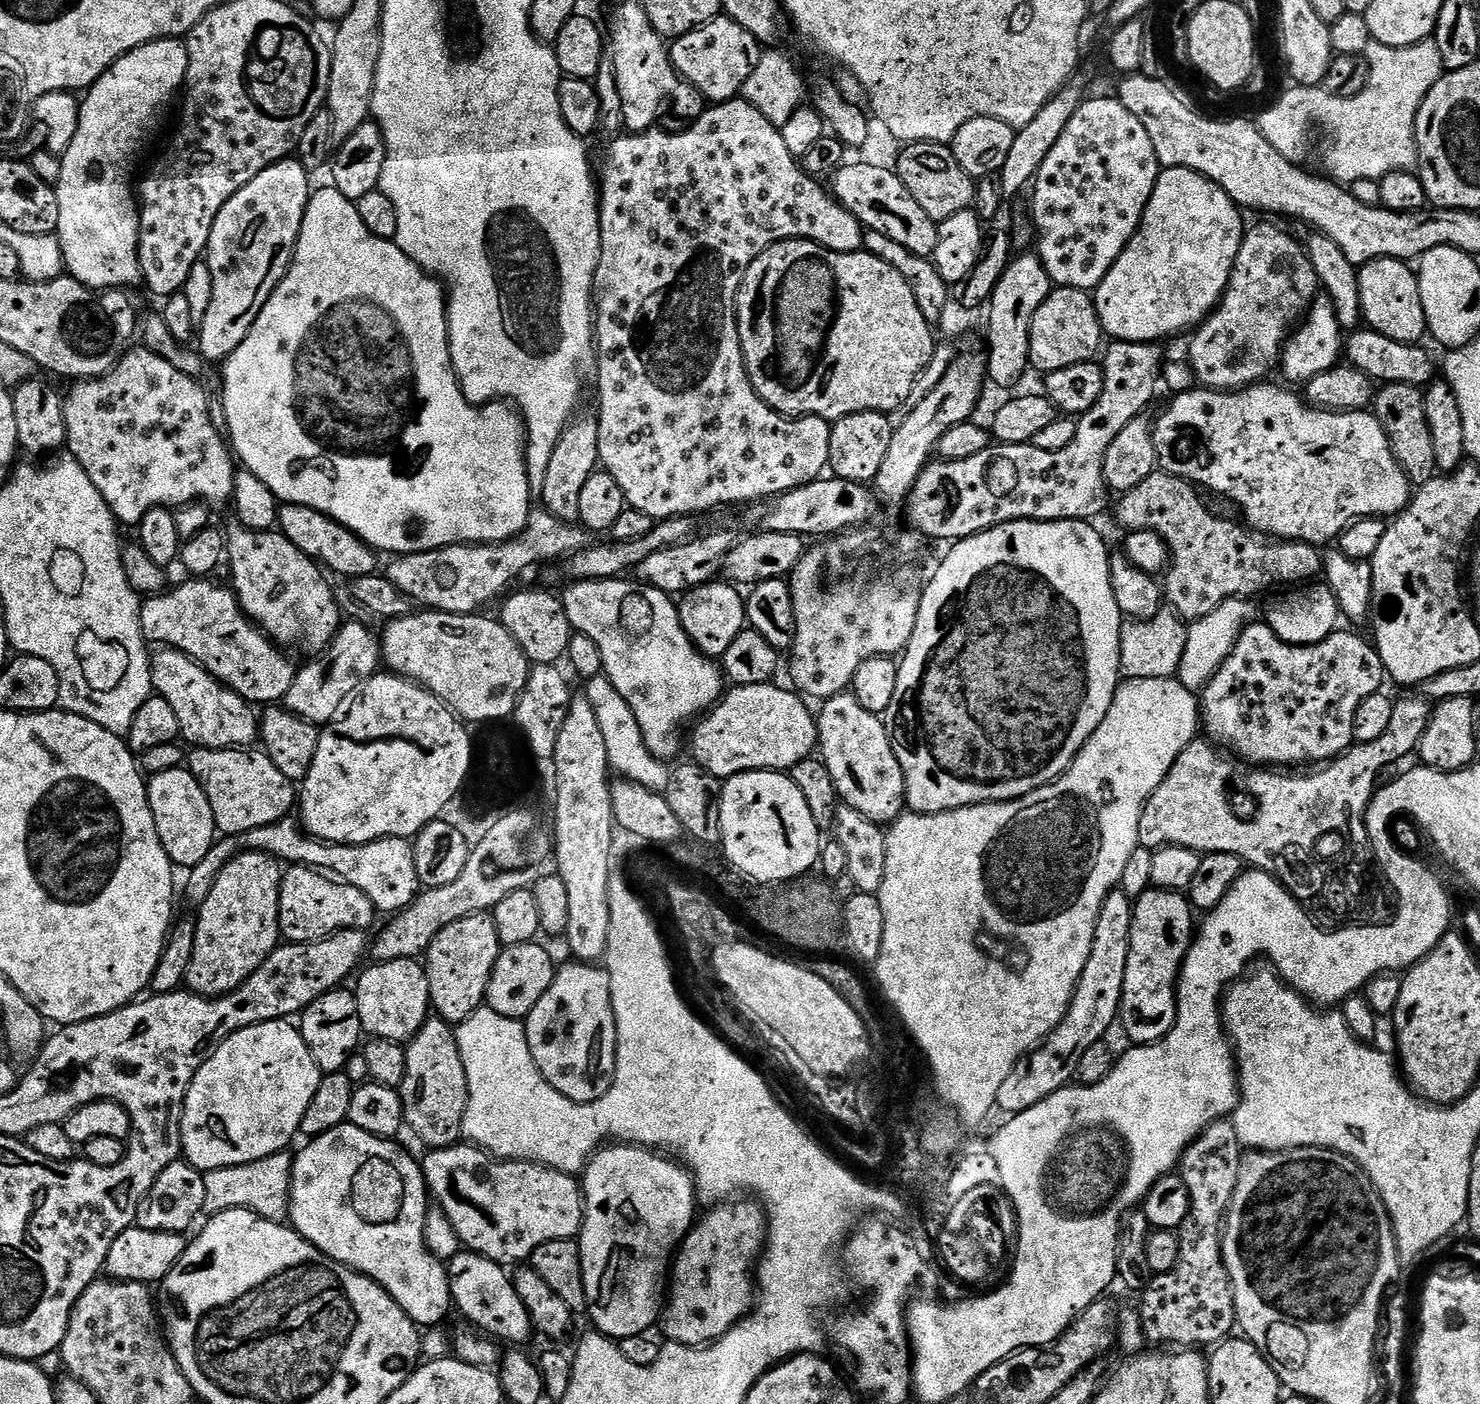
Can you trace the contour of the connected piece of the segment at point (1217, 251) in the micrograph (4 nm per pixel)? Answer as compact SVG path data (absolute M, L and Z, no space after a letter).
M1189 168L1163 169L1158 182L1154 186L1154 194L1146 206L1144 216L1140 219L1140 229L1136 231L1134 238L1126 246L1126 250L1122 250L1118 262L1114 262L1114 266L1108 271L1106 278L1100 283L1100 287L1095 289L1096 313L1100 319L1103 335L1105 337L1112 336L1108 338L1126 344L1151 344L1153 342L1164 342L1167 336L1172 336L1175 332L1184 332L1187 328L1192 330L1203 324L1215 312L1216 305L1220 303L1220 299L1228 290L1230 274L1234 270L1234 262L1238 258L1238 250L1242 246L1246 231L1246 223L1244 224L1240 215L1242 215L1241 209L1232 201L1230 194L1226 190L1222 190L1222 186L1218 186L1210 178L1206 178Z

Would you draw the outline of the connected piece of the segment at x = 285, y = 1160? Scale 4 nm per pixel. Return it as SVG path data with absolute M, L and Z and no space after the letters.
M285 1150L278 1154L270 1154L270 1158L262 1158L258 1162L205 1172L206 1202L204 1203L204 1212L209 1217L214 1217L219 1212L245 1208L267 1220L287 1221L293 1159L293 1153Z

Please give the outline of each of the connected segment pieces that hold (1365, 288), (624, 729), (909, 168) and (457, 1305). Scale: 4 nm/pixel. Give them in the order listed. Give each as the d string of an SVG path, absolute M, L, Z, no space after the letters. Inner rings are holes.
M1372 260L1369 264L1363 265L1356 277L1356 285L1360 295L1360 311L1363 323L1368 323L1365 325L1371 331L1382 334L1386 338L1394 338L1394 342L1420 344L1425 339L1428 323L1426 322L1426 314L1422 310L1420 281L1417 273L1413 269L1411 272L1408 268L1411 267L1402 260Z
M603 674L587 681L586 688L588 688L586 695L590 706L594 708L594 714L598 718L598 726L602 728L602 738L606 740L606 754L611 771L620 772L616 774L646 788L667 789L670 779L669 765L663 760L654 758L654 754L650 754L646 742L642 738L642 730L626 702L626 698L622 698L622 694L618 694L618 690Z
M909 144L899 149L900 157L894 163L896 175L902 178L910 198L930 214L937 222L954 218L954 214L967 212L973 207L976 198L976 180L958 166L951 147L946 144Z
M461 1250L457 1256L453 1256L451 1260L447 1261L446 1264L447 1270L448 1270L448 1281L450 1282L450 1294L452 1295L452 1303L454 1305L455 1311L458 1313L459 1311L461 1312L462 1315L465 1316L466 1319L469 1320L470 1323L469 1325L475 1326L477 1329L483 1330L487 1335L496 1338L499 1337L499 1332L500 1328L502 1331L504 1331L504 1336L508 1340L516 1340L520 1336L520 1324L525 1324L527 1325L529 1323L529 1318L528 1318L528 1311L526 1310L526 1306L522 1306L522 1298L518 1298L518 1294L516 1293L516 1286L515 1283L510 1279L510 1276L507 1276L505 1269L501 1267L501 1265L495 1264L492 1260L487 1260L485 1256L480 1255L479 1252L470 1252L467 1250ZM488 1312L497 1312L498 1315L504 1316L500 1320L500 1324L498 1321L495 1320L494 1317L488 1316Z

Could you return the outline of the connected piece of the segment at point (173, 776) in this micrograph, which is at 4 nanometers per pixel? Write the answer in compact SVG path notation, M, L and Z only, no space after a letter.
M184 766L151 777L147 785L150 810L154 814L154 826L158 830L158 838L166 854L177 869L187 870L198 866L198 862L202 862L202 858L210 854L212 845L218 839L214 814L210 810L210 802L206 798L204 787Z

